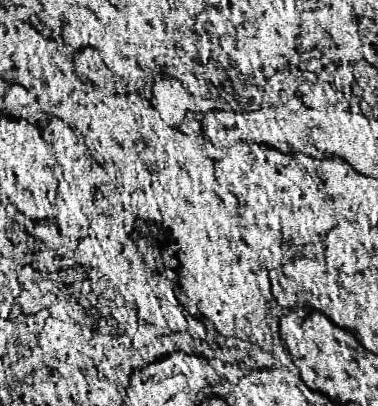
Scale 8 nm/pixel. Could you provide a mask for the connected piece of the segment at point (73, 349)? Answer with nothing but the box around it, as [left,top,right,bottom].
[39,318,83,360]

